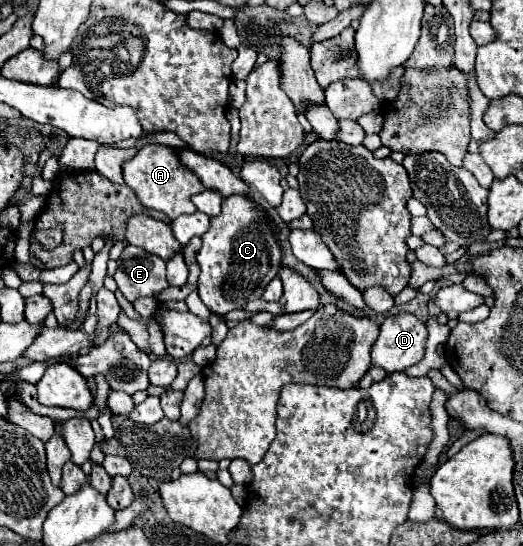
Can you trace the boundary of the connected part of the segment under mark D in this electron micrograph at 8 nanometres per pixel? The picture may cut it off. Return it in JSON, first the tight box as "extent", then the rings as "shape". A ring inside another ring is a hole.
{"extent":[371,313,427,373],"shape":[[[411,313],[389,315],[371,347],[371,359],[373,365],[383,367],[387,373],[403,371],[423,359],[425,345],[427,327],[423,321]]]}

